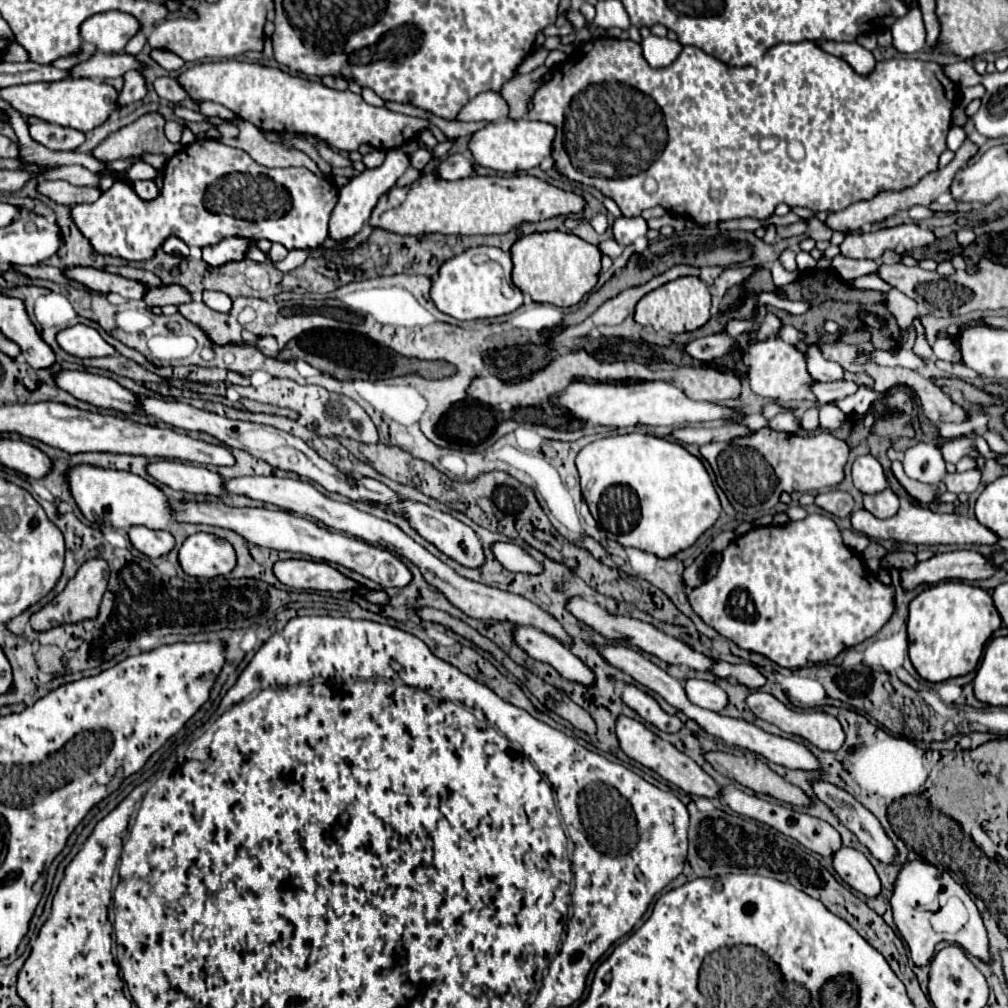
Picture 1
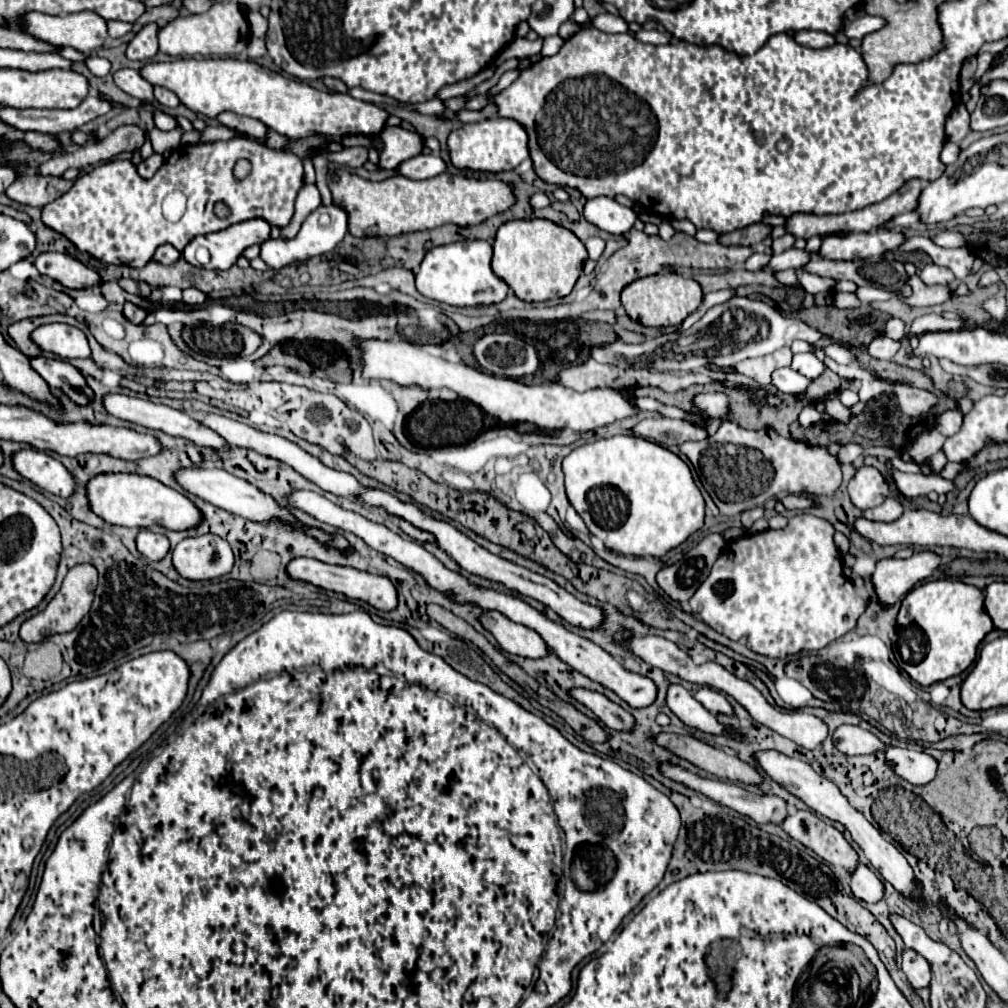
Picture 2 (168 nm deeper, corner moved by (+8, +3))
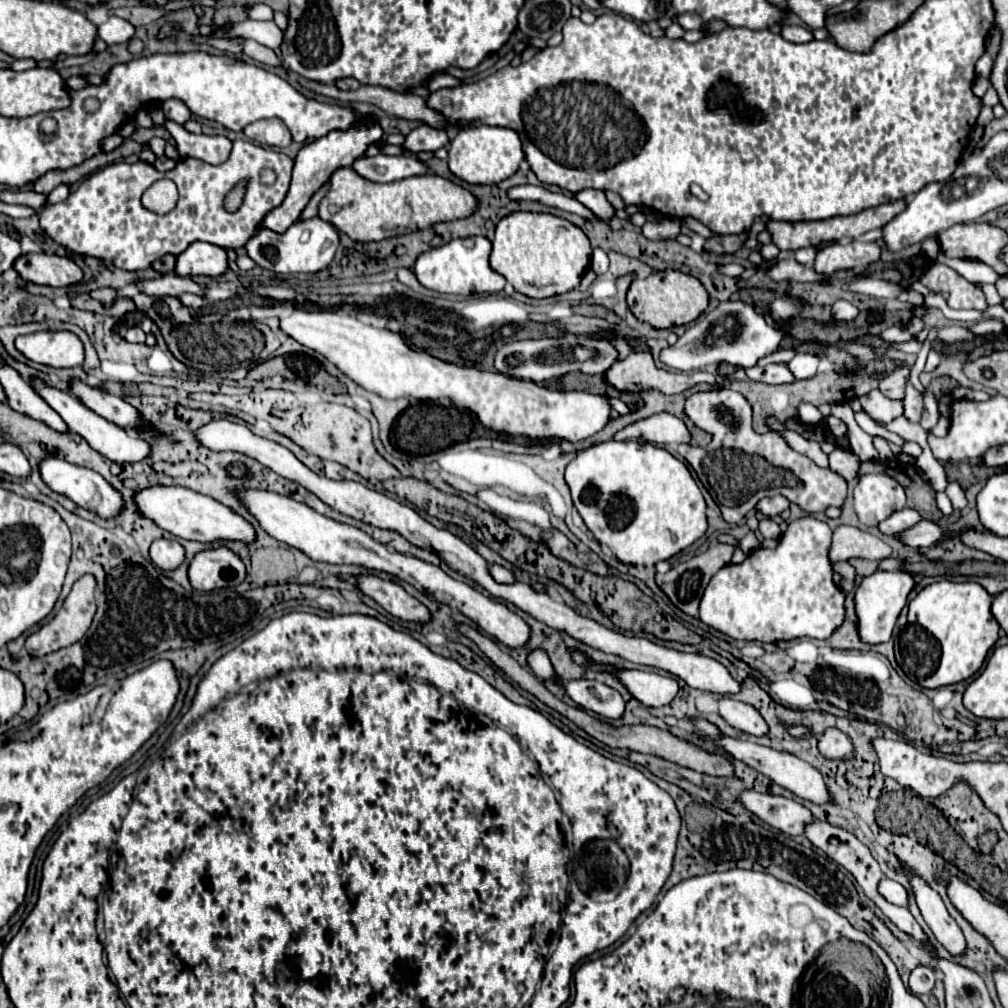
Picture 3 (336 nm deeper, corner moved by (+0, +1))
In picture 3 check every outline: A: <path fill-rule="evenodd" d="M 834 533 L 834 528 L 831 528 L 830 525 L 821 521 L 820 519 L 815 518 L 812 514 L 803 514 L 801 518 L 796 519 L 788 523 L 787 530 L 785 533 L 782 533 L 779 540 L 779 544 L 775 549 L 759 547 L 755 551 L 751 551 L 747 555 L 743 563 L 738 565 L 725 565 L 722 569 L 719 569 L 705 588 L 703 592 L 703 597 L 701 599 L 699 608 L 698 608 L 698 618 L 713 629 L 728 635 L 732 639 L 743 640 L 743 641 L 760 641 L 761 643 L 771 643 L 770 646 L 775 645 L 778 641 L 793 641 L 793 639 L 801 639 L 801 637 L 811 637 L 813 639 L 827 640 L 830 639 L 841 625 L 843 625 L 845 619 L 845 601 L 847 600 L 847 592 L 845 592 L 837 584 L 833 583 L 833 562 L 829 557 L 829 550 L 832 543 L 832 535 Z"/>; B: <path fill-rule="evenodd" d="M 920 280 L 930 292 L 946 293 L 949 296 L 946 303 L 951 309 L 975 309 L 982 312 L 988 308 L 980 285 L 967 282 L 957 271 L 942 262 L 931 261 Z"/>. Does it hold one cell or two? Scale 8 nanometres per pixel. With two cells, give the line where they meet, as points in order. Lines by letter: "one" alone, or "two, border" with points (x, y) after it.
A: one
B: one

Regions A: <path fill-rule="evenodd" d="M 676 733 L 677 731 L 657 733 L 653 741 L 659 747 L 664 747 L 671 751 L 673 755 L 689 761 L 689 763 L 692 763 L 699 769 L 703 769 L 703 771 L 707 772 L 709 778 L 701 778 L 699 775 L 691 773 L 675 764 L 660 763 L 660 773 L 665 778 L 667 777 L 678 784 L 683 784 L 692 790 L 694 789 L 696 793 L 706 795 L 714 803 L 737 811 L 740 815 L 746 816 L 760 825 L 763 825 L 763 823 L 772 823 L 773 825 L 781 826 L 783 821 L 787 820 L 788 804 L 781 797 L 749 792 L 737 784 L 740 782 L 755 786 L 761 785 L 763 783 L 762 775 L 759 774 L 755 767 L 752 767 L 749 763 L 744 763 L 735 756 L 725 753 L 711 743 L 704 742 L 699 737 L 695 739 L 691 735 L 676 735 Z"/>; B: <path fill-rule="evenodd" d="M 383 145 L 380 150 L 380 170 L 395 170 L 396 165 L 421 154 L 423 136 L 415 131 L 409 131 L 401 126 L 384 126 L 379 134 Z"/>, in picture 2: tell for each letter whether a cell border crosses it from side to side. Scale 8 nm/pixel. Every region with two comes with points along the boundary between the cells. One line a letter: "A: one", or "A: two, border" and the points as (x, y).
A: two, border (709, 777), (713, 776), (736, 783)
B: one

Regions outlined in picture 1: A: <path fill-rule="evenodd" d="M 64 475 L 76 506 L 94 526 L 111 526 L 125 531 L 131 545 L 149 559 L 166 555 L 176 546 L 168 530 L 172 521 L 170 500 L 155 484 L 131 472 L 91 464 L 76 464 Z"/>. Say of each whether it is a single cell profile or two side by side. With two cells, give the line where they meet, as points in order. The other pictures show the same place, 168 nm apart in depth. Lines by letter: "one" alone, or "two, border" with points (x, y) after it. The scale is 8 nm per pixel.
A: two, border (167, 528), (151, 529), (138, 524), (131, 525), (124, 530)

